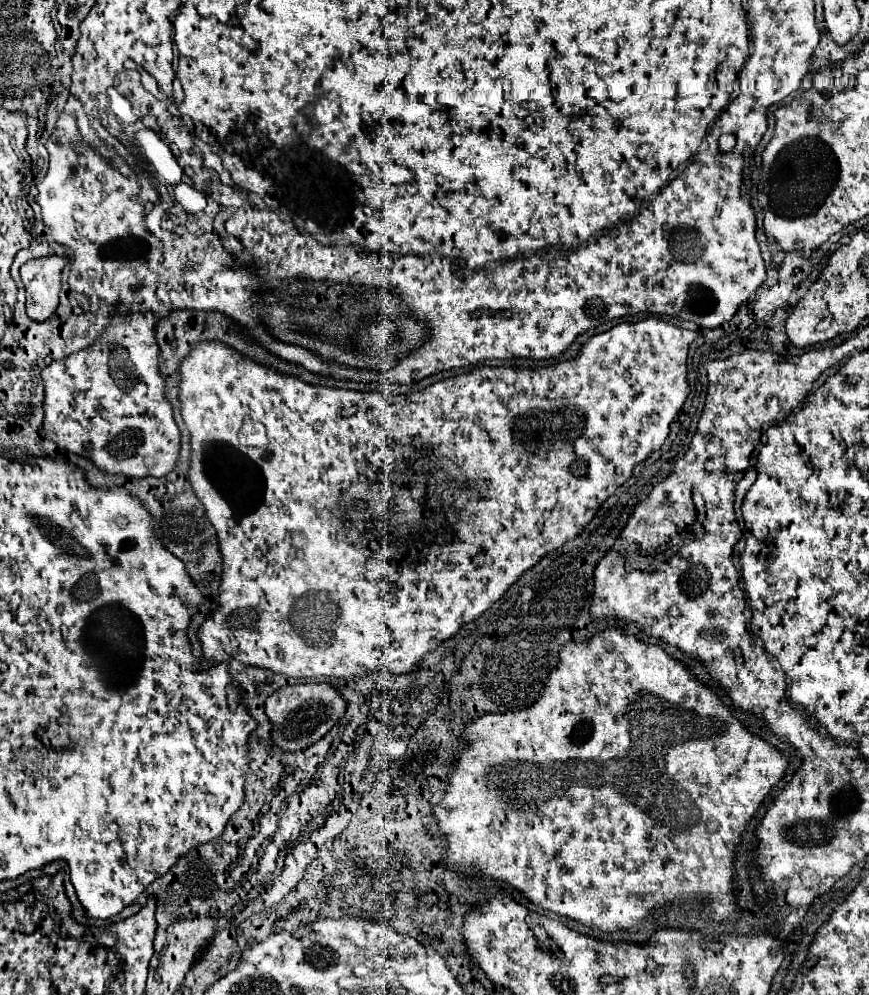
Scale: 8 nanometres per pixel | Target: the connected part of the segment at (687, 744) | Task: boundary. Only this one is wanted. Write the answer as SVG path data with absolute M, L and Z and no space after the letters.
M605 629L597 635L593 635L589 641L581 643L581 641L573 641L573 643L567 643L567 647L561 649L561 655L559 655L559 667L555 671L551 671L551 677L549 681L545 683L545 689L541 693L541 697L535 701L535 703L529 703L517 711L511 711L511 713L487 713L487 715L481 715L481 719L477 719L475 723L469 723L467 729L465 729L465 735L469 739L469 747L465 747L461 753L459 753L459 761L457 765L449 771L449 789L447 789L447 795L445 799L433 809L433 815L437 817L439 821L439 829L441 829L441 835L447 839L447 853L443 855L443 863L451 869L457 869L457 871L463 871L463 873L481 873L481 875L487 875L487 877L493 877L493 879L501 879L501 881L507 881L511 887L519 889L521 893L525 893L533 903L537 903L539 907L547 909L547 911L553 911L557 915L565 915L565 917L571 917L575 921L581 921L583 925L593 925L601 931L607 931L607 933L615 933L619 929L637 929L639 927L639 921L653 909L653 907L661 907L665 905L667 901L673 901L673 899L691 899L691 897L703 897L707 899L711 905L711 915L715 917L715 921L721 921L721 919L731 919L731 917L737 917L737 907L735 907L735 901L733 901L733 855L735 855L735 847L739 843L739 837L747 825L747 821L753 817L753 813L757 811L757 807L763 803L763 799L767 797L767 793L771 791L771 787L783 777L785 769L787 769L787 759L775 749L771 747L769 743L761 741L759 737L751 735L735 717L733 713L721 703L721 699L703 683L699 683L691 671L687 671L679 661L671 659L659 645L651 645L651 643L643 643L631 635L627 635L625 631L621 629Z

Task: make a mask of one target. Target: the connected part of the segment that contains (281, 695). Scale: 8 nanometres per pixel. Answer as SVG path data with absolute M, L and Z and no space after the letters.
M301 683L287 685L275 691L265 701L265 713L271 721L271 741L283 753L303 751L319 741L345 713L343 697L327 683Z

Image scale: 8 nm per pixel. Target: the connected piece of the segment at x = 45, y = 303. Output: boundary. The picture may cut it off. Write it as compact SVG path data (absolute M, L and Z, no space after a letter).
M47 255L21 265L21 279L27 291L27 315L35 321L45 321L53 315L59 303L61 269L67 257Z

